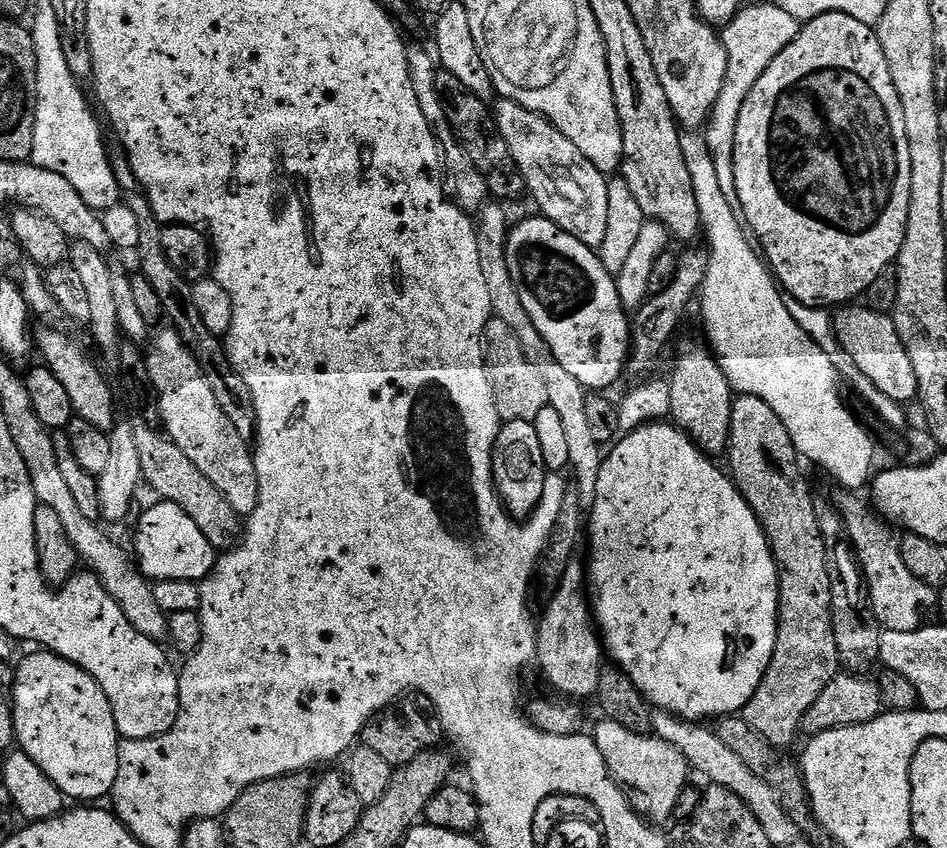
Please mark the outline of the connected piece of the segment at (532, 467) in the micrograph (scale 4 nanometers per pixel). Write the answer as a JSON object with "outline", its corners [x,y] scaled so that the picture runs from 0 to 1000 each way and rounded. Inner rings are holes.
{"outline":[[[539,495],[529,504],[522,535],[520,537],[520,563],[524,570],[524,581],[532,593],[532,600],[543,613],[550,616],[565,605],[569,590],[576,579],[580,558],[577,555],[571,522],[561,495]]]}

